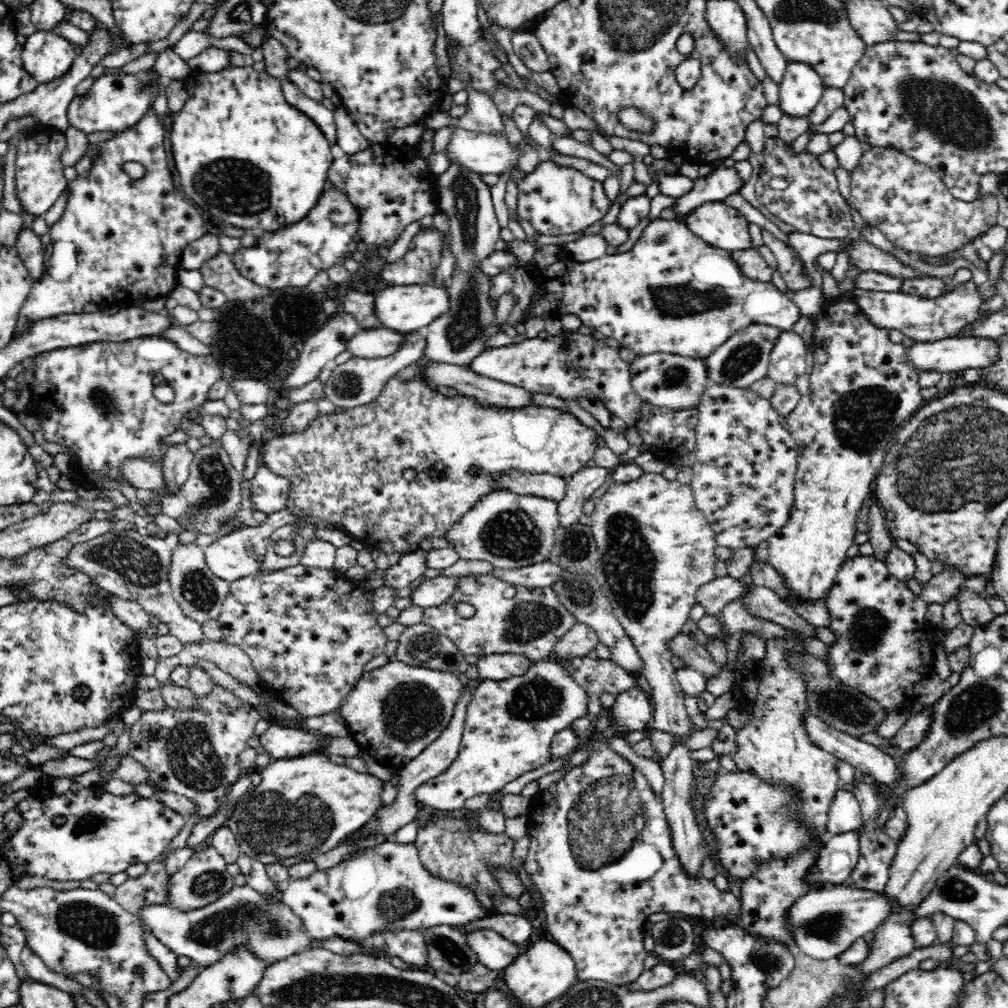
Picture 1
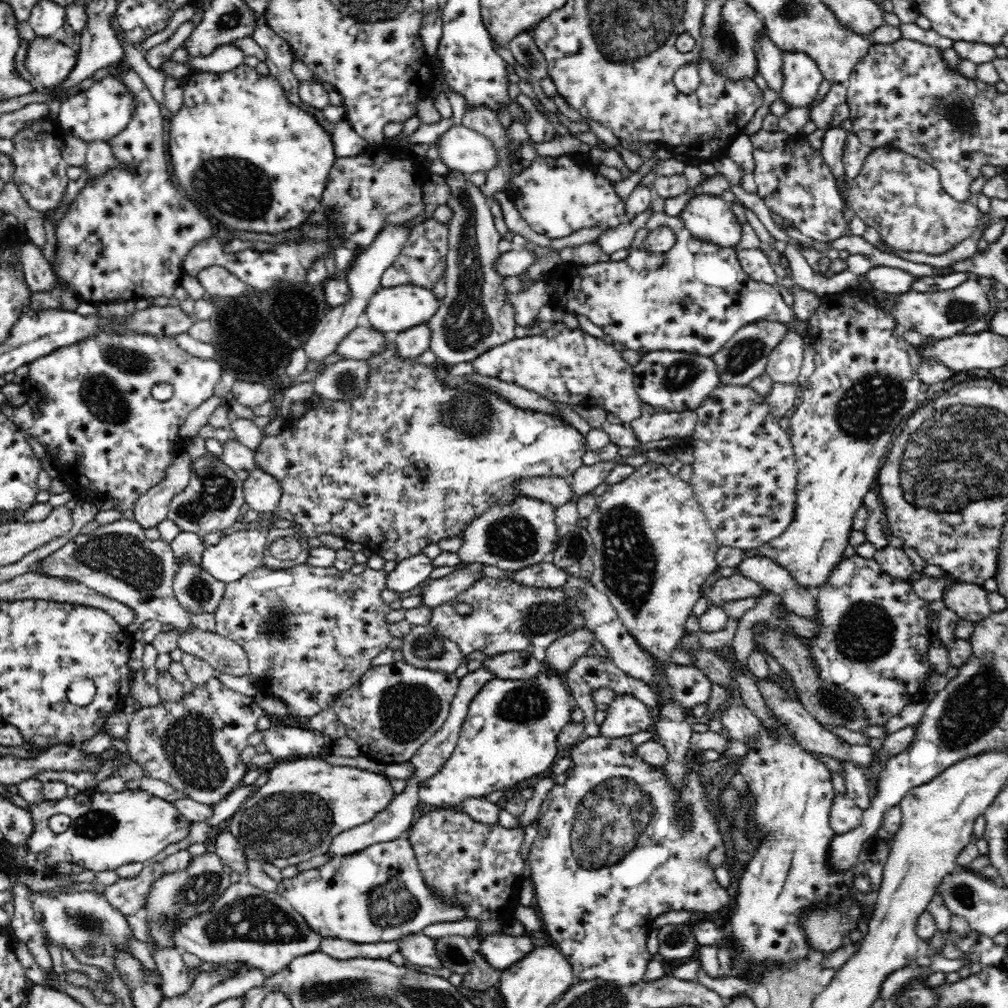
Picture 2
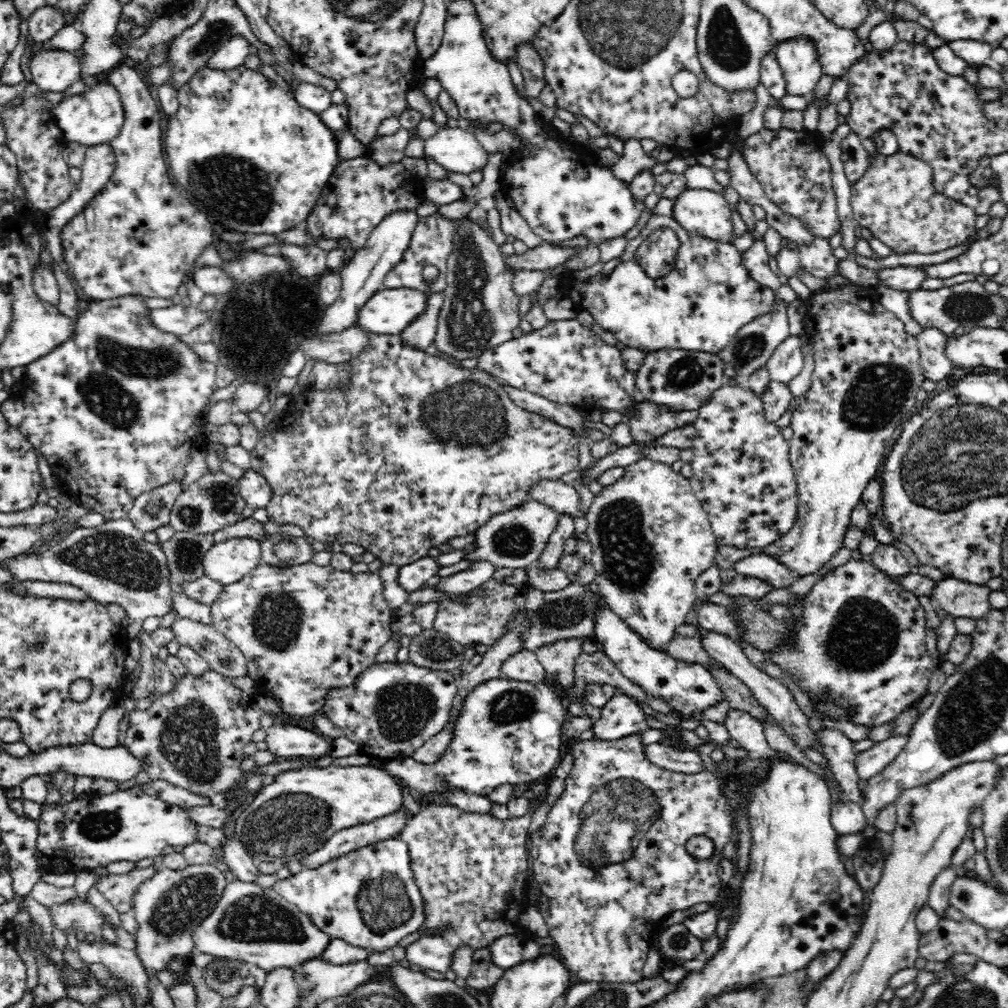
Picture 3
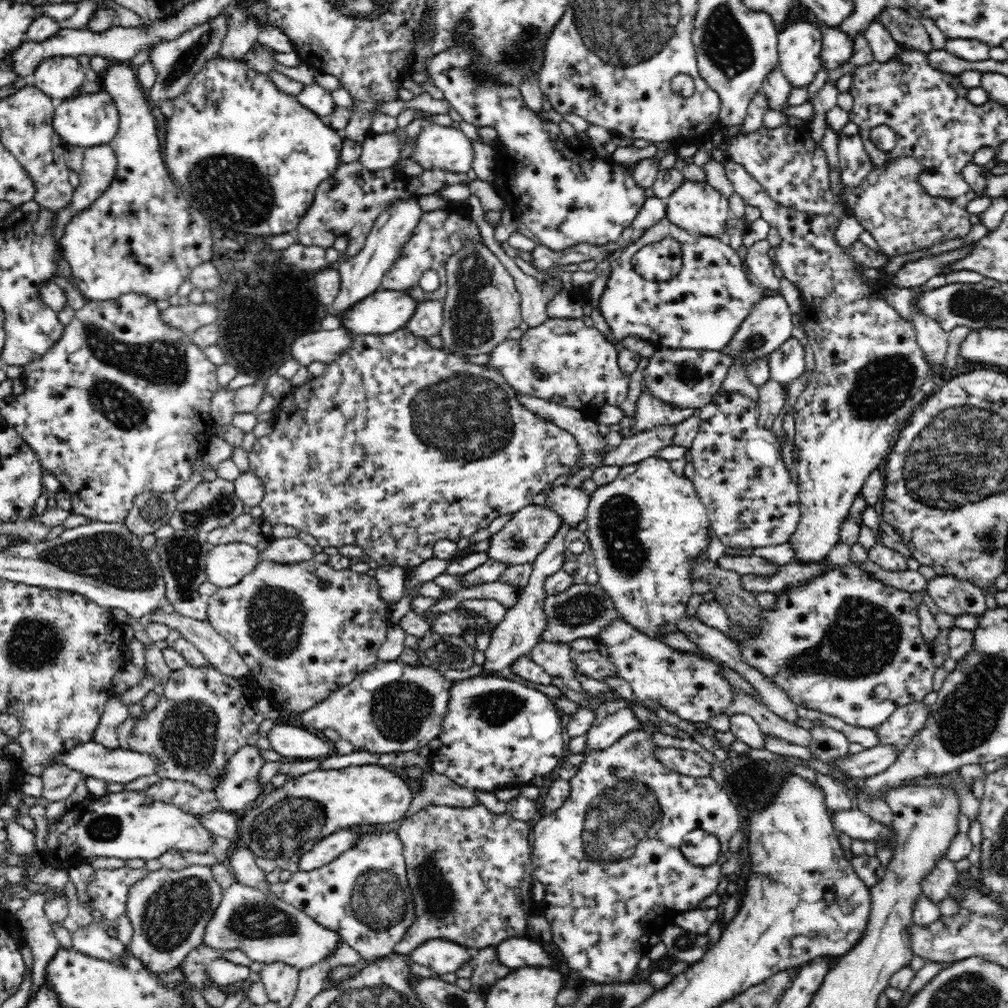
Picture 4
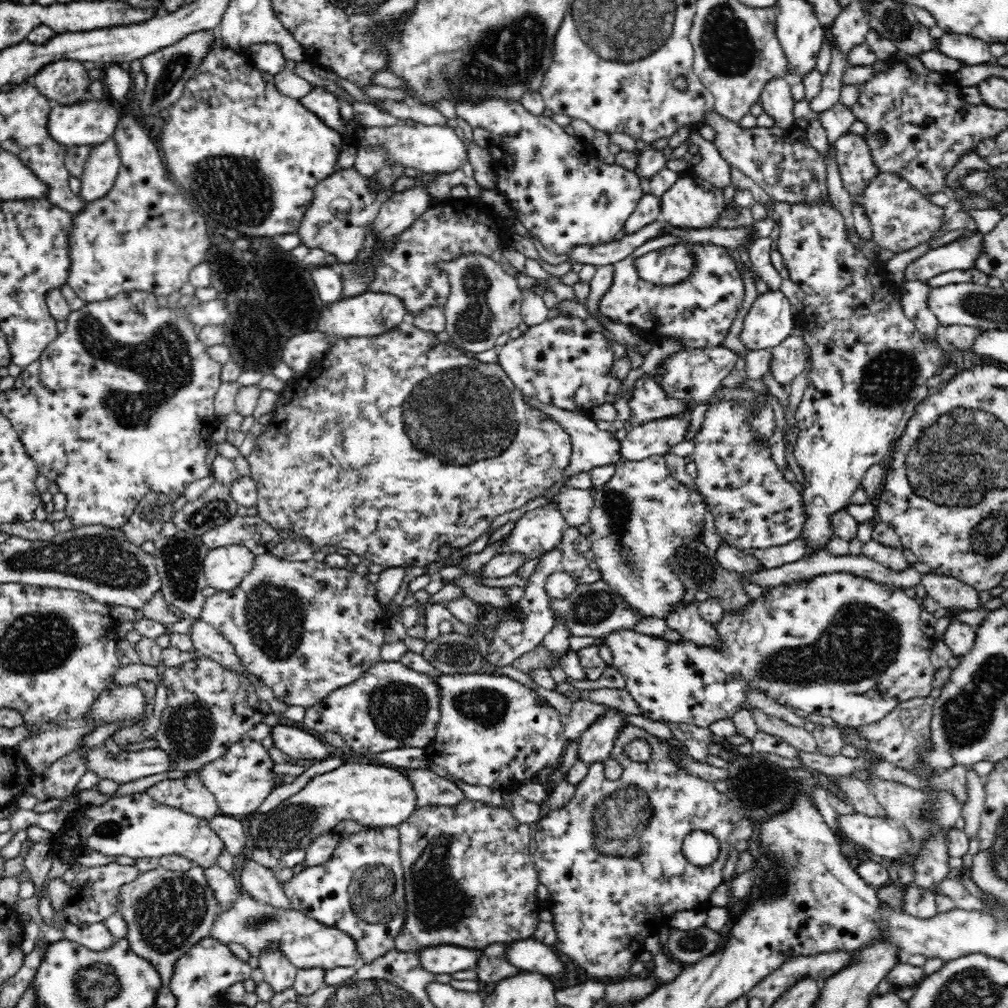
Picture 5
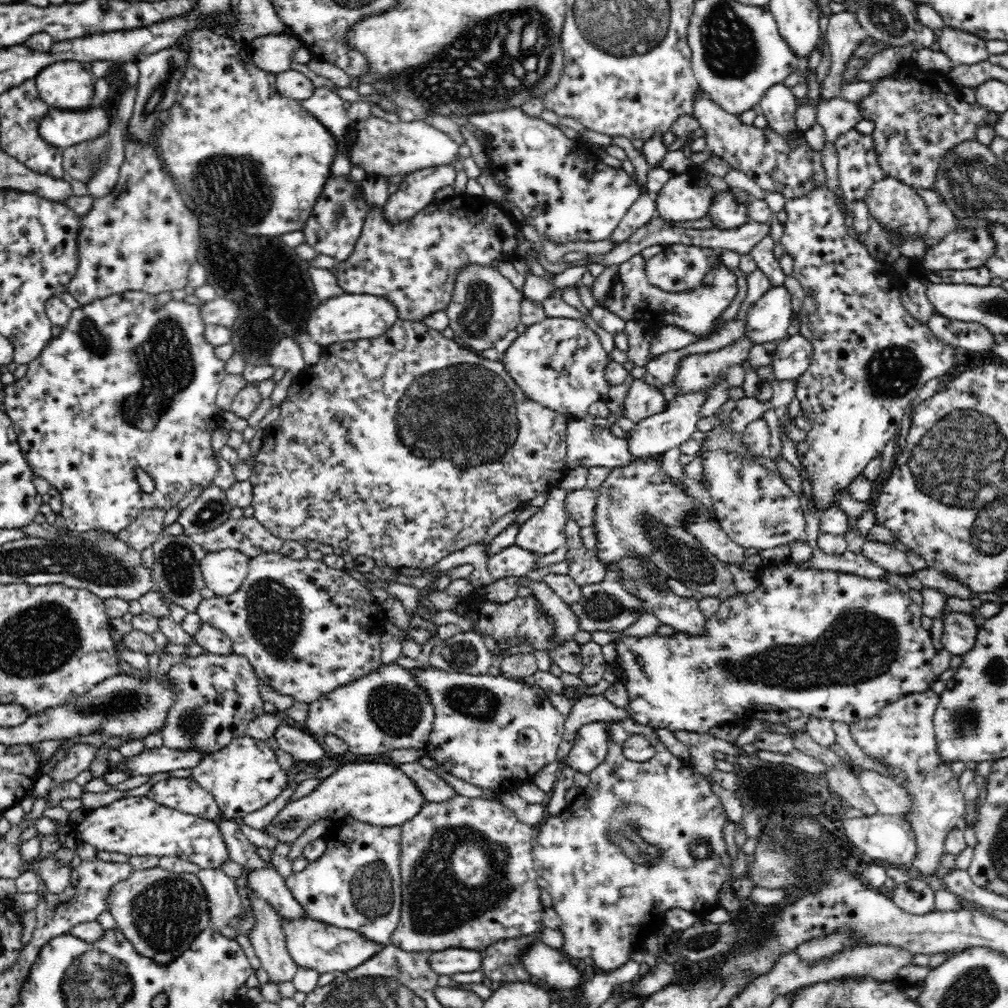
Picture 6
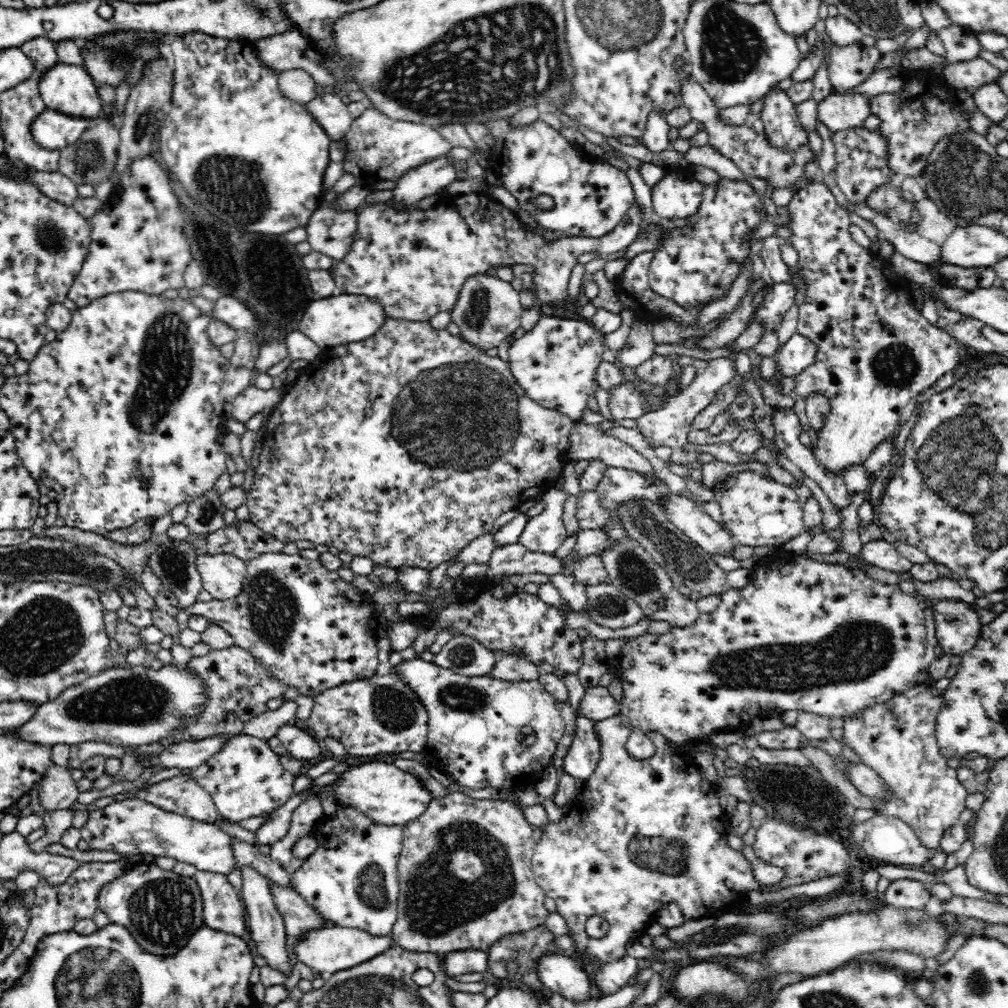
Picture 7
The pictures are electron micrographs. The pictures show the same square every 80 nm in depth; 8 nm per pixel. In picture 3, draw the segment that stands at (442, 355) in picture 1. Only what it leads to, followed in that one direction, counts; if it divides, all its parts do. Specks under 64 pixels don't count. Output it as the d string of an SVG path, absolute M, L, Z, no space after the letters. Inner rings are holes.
M467 217L461 220L455 234L455 245L450 253L446 268L447 285L443 290L443 305L439 314L435 344L441 355L460 362L464 358L479 357L486 350L513 339L512 331L522 322L519 311L521 296L513 289L513 272L506 266L499 246L492 241L488 232Z

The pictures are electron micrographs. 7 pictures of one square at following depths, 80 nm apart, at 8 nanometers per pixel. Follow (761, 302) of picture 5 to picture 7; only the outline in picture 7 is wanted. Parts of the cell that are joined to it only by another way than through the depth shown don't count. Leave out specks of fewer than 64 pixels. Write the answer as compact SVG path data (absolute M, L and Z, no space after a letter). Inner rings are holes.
M790 280L773 283L768 294L759 306L756 314L757 322L766 322L766 332L776 332L784 312L794 304L794 296L797 295L797 287Z

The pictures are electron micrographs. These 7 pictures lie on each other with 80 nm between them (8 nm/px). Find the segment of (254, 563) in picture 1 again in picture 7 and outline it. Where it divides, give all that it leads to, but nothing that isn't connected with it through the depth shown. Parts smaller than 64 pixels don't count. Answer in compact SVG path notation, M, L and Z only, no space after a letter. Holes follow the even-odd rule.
M230 554L197 556L203 590L216 602L233 601L242 593L247 562Z

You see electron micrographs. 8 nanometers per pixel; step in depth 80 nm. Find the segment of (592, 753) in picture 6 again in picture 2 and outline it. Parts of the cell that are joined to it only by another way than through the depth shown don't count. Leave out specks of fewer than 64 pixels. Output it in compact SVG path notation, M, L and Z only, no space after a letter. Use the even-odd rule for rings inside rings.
M616 695L604 712L605 718L600 723L598 732L605 737L631 736L640 730L648 730L652 726L652 721L655 720L649 708L633 695Z

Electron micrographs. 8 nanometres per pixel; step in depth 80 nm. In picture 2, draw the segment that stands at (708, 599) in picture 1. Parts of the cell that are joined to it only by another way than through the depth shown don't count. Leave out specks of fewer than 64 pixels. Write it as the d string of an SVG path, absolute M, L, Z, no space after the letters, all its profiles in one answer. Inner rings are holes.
M735 573L733 576L718 580L714 588L706 594L708 596L709 606L717 605L721 607L725 602L731 600L740 600L744 598L760 598L766 590L758 582L750 578Z

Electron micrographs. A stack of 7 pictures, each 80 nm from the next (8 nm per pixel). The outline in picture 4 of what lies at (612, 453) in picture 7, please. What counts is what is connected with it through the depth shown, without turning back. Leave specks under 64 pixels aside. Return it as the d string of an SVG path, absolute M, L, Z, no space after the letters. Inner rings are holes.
M518 394L517 399L522 406L567 430L576 439L578 458L576 458L576 464L566 474L566 481L561 485L566 484L579 470L603 464L606 453L613 447L608 445L605 435L598 431L598 422L590 412L560 406L530 395Z

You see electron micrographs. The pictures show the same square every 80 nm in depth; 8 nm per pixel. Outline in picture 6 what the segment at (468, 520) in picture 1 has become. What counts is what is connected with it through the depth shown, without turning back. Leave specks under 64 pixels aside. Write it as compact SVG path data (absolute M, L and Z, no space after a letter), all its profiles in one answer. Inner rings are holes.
M556 486L546 493L547 501L531 518L522 523L516 546L544 556L566 543L566 495L573 490Z

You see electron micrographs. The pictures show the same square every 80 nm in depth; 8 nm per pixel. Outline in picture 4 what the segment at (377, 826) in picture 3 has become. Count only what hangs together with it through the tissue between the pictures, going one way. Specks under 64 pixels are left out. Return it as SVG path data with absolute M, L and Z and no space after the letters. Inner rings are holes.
M348 828L328 834L322 840L318 840L310 850L306 851L306 854L301 855L297 864L298 870L308 872L328 864L346 848L350 848L358 840L358 836L348 831Z

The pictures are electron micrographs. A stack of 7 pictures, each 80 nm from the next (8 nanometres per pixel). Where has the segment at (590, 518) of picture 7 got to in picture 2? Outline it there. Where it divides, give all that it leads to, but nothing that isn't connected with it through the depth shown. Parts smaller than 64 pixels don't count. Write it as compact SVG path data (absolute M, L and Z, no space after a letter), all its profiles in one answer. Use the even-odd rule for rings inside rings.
M534 477L519 482L519 491L528 498L546 502L555 509L564 506L573 495L567 477Z

